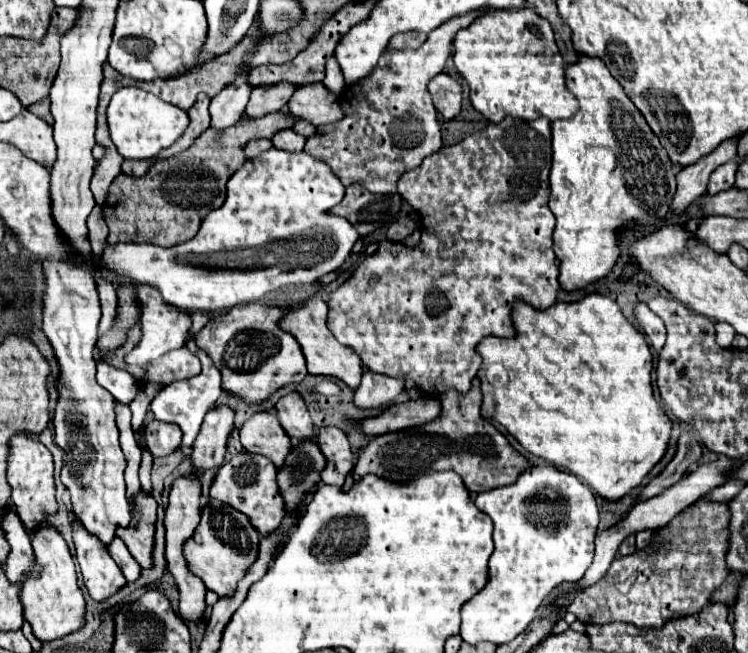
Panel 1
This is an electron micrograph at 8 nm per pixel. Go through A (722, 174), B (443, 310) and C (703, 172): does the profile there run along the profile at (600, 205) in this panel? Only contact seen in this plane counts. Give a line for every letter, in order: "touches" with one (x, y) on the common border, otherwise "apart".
A: apart
B: touches (550, 192)
C: touches (675, 190)

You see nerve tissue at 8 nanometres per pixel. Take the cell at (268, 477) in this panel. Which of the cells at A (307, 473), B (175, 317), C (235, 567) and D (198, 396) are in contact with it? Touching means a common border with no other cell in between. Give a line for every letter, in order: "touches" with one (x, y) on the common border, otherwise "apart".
A: touches (279, 492)
B: apart
C: touches (241, 513)
D: apart

